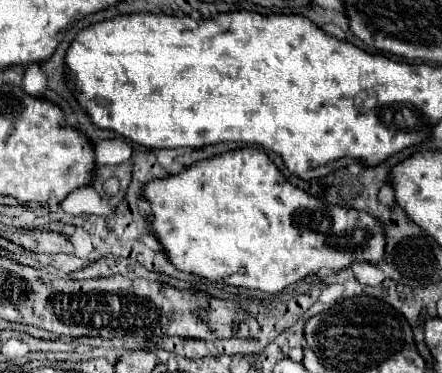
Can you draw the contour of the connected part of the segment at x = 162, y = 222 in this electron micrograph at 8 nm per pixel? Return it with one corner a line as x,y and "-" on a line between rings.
259,149
223,153
195,163
183,173
151,181
145,187
145,199
153,207
153,233
163,243
169,261
179,271
193,273
209,281
225,281
235,287
279,293
285,285
317,273
319,269
341,271
355,261
379,263
385,255
387,237
383,233
383,223
375,215
355,209
347,211
339,205
327,205
321,199
297,189

